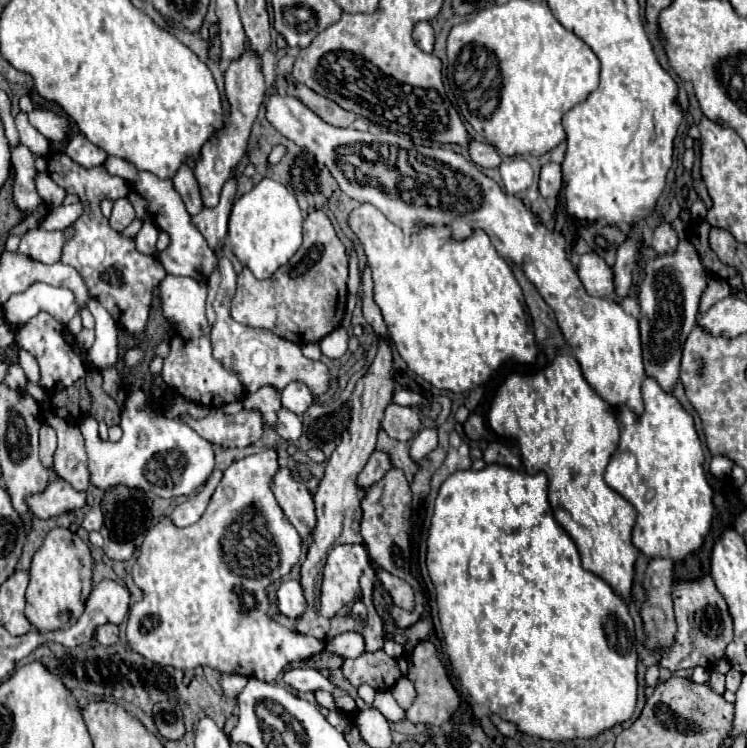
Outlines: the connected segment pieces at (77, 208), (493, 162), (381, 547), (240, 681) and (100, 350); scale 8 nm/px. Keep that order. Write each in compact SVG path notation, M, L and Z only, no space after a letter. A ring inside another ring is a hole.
M77 202L77 204L71 204L71 206L57 206L57 208L51 208L49 214L43 218L41 226L43 230L47 232L53 232L53 230L65 230L69 224L73 224L83 212L83 204Z
M473 140L469 144L469 156L481 168L497 168L497 166L501 166L501 156L497 154L497 150L491 144L485 144L485 142Z
M391 468L385 478L377 484L373 484L371 488L365 490L365 496L361 500L361 508L363 508L363 520L361 520L361 536L363 540L367 542L367 548L369 548L369 554L371 558L383 566L385 570L389 570L391 574L407 580L411 584L414 590L415 597L415 609L401 610L395 606L391 608L391 616L395 620L395 624L399 628L407 628L411 626L415 620L427 620L431 616L431 596L427 592L427 598L429 598L429 606L427 606L427 612L425 610L425 596L419 588L419 578L411 576L411 546L409 546L409 530L411 530L411 514L412 514L412 492L410 485L403 472L399 468ZM419 614L423 614L423 618L419 618Z
M221 674L219 676L219 686L223 688L223 694L229 698L235 698L247 684L247 678L241 674Z
M91 300L87 308L95 318L95 332L97 332L97 342L87 352L87 360L93 362L93 366L97 366L101 372L115 368L119 362L119 348L117 348L119 326L97 300Z

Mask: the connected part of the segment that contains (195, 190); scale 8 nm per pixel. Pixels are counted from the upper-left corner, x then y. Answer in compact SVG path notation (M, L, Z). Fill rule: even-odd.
M185 164L179 168L179 172L173 176L173 186L179 192L179 196L183 198L187 210L201 210L203 208L201 196L199 196L199 186L197 186L191 166Z

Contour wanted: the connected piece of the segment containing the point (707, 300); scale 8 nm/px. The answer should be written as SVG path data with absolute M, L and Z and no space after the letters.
M711 278L707 290L701 296L699 312L705 314L705 310L709 310L709 306L713 306L715 302L719 302L721 298L725 298L729 294L731 294L731 290L729 290L729 284L727 282L721 282L721 278Z

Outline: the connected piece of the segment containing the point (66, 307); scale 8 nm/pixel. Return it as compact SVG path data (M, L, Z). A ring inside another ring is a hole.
M33 284L29 290L21 294L13 294L3 304L5 322L11 326L19 326L29 322L39 310L51 314L62 324L67 324L72 316L80 312L80 307L75 303L74 295L65 288L54 288L46 284Z

